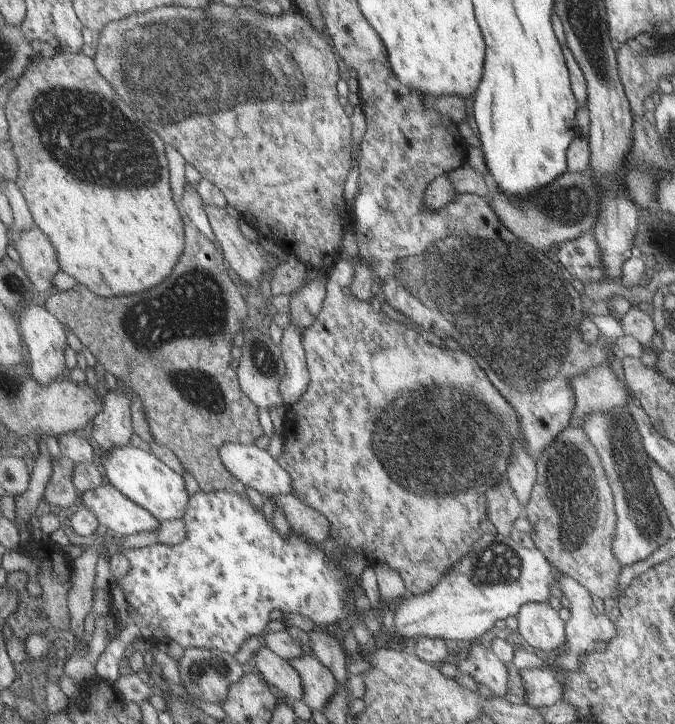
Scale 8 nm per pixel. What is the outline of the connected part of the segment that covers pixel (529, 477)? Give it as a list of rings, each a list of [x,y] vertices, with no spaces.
[[[513,439],[512,460],[506,477],[520,506],[527,502],[527,494],[535,482],[536,475],[533,458],[526,453],[521,440]]]

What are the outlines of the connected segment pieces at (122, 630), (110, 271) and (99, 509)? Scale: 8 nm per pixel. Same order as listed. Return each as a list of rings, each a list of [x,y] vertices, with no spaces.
[[[198,491],[191,497],[188,513],[184,516],[188,526],[188,537],[179,544],[168,545],[165,543],[155,543],[154,545],[138,547],[138,548],[127,548],[123,549],[123,556],[126,556],[130,562],[129,572],[124,576],[123,583],[117,587],[117,589],[111,595],[112,606],[111,616],[115,622],[114,628],[116,634],[107,643],[107,646],[103,649],[103,652],[99,654],[97,662],[95,662],[95,671],[101,678],[105,678],[110,683],[113,683],[122,673],[122,666],[124,663],[123,652],[127,646],[131,646],[137,639],[147,640],[151,643],[161,644],[168,642],[175,642],[187,650],[188,648],[202,648],[202,649],[217,649],[221,652],[229,654],[237,654],[243,646],[243,642],[251,636],[258,636],[261,640],[264,638],[266,631],[266,624],[269,624],[271,618],[271,612],[273,610],[280,610],[284,612],[297,612],[312,620],[315,624],[325,625],[327,628],[339,620],[344,620],[346,614],[343,609],[343,602],[341,599],[347,590],[351,590],[350,583],[345,577],[343,568],[341,568],[338,560],[331,561],[326,553],[322,552],[322,543],[319,545],[313,545],[312,543],[305,543],[296,534],[290,532],[289,538],[281,538],[279,532],[273,528],[271,523],[270,511],[265,506],[264,509],[257,512],[251,502],[245,495],[233,491],[217,491],[214,493],[203,493]]]
[[[80,51],[78,53],[57,52],[50,59],[35,58],[25,71],[25,74],[17,80],[17,85],[8,92],[8,100],[5,105],[6,117],[10,124],[12,149],[20,166],[20,175],[16,183],[31,209],[36,225],[41,230],[44,230],[45,234],[48,234],[48,237],[52,239],[52,243],[56,246],[61,271],[71,275],[77,282],[88,286],[96,295],[102,297],[132,295],[159,286],[166,278],[171,276],[173,270],[176,270],[177,263],[186,249],[186,228],[183,226],[184,214],[180,207],[175,204],[173,192],[171,192],[169,162],[167,162],[167,156],[165,156],[167,139],[161,138],[161,135],[152,129],[150,123],[143,120],[137,114],[137,111],[133,110],[133,106],[128,103],[128,100],[122,94],[119,96],[117,92],[119,91],[113,87],[113,84],[101,74],[93,57],[90,58],[87,54],[82,54]]]
[[[111,482],[81,494],[81,496],[79,496],[78,505],[80,504],[92,510],[95,516],[98,516],[101,527],[114,531],[121,537],[131,536],[131,534],[135,536],[135,534],[139,534],[139,532],[153,530],[153,528],[159,528],[161,525],[159,518],[154,517],[152,512],[147,511],[146,508],[139,506],[130,498],[127,498],[116,486],[113,486]]]

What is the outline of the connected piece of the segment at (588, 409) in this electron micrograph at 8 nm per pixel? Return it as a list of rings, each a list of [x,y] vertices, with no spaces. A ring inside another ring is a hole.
[[[607,363],[597,364],[596,368],[589,370],[589,372],[573,377],[572,380],[569,380],[569,384],[571,384],[575,404],[569,426],[575,429],[579,429],[582,426],[582,421],[586,418],[585,413],[600,412],[607,414],[614,406],[623,407],[626,398],[632,395],[627,388],[627,384],[620,381]]]

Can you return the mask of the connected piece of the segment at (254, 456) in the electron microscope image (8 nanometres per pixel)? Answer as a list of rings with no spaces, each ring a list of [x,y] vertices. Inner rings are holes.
[[[241,443],[227,444],[220,450],[220,454],[227,470],[245,486],[257,490],[264,498],[269,498],[273,495],[287,495],[293,490],[291,479],[285,469],[267,450],[263,450],[259,446]]]

